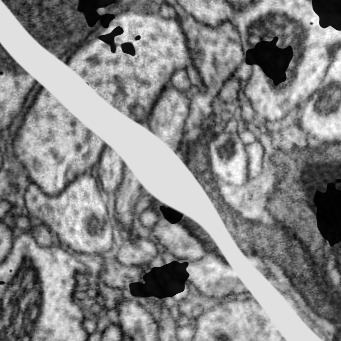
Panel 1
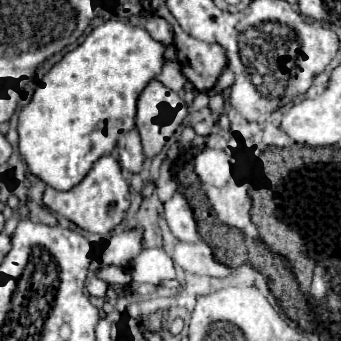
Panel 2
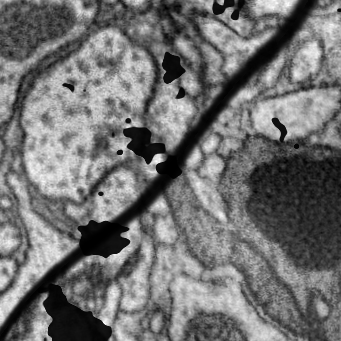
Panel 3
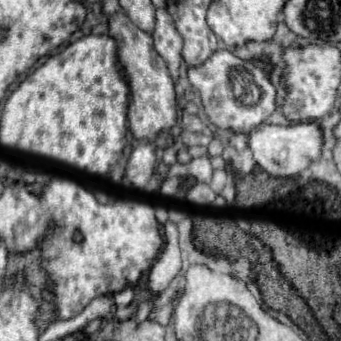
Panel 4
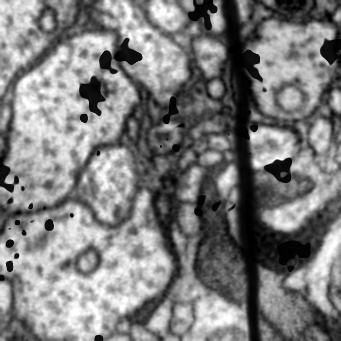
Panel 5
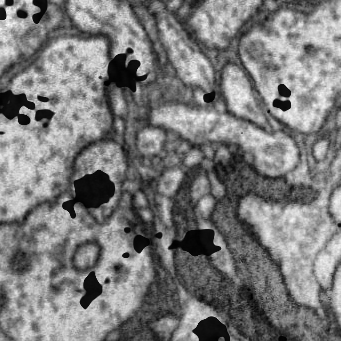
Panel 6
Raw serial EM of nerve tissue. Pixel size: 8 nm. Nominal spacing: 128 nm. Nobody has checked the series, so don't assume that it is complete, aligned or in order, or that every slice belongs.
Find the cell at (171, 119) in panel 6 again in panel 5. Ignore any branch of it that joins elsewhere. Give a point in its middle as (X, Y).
(262, 147)

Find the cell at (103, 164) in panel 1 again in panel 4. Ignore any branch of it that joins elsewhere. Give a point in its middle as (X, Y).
(141, 165)

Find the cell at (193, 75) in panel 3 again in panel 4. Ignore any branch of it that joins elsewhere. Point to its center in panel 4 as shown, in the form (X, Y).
(167, 40)

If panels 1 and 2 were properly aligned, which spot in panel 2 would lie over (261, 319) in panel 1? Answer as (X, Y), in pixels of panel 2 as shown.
(268, 312)

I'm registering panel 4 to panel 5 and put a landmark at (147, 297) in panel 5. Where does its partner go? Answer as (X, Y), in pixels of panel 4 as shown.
(142, 277)

